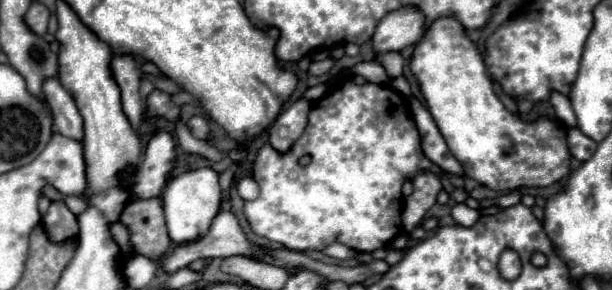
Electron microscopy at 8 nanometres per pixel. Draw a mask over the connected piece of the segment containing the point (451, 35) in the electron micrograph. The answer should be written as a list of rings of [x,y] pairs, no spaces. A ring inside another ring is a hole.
[[[440,17],[432,23],[422,41],[416,45],[410,67],[420,83],[420,91],[442,137],[446,139],[452,155],[462,165],[464,175],[468,175],[470,179],[494,191],[514,191],[518,187],[548,187],[570,173],[570,151],[566,145],[564,127],[544,117],[534,123],[524,123],[522,119],[512,115],[496,97],[482,55],[466,37],[464,27],[456,19]]]

